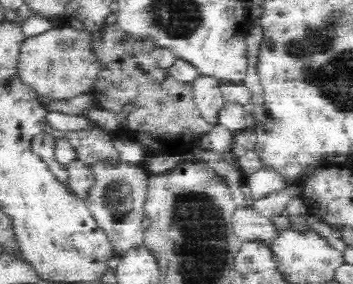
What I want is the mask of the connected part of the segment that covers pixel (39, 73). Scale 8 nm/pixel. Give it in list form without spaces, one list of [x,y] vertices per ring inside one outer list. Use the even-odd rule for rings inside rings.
[[[52,27],[33,37],[27,37],[21,49],[18,63],[18,75],[32,85],[40,96],[49,96],[52,100],[69,99],[81,93],[88,93],[99,72],[99,64],[90,49],[91,33],[82,29],[74,30],[70,27]]]

